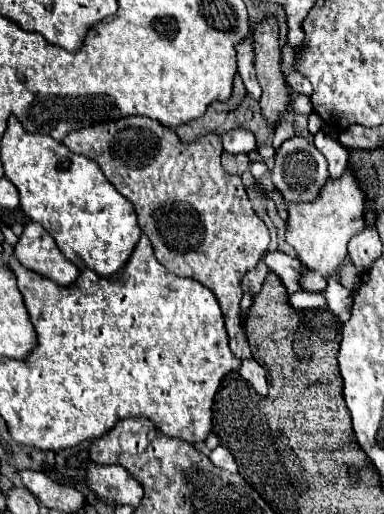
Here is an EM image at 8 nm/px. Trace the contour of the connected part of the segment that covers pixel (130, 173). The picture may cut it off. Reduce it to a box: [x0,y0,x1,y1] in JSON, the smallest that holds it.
[61,115,269,397]

